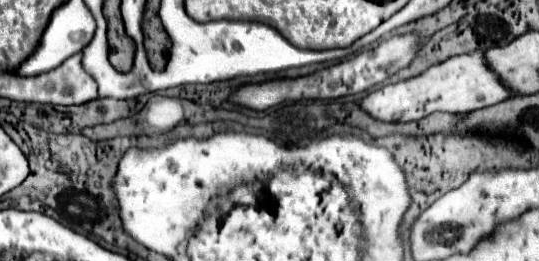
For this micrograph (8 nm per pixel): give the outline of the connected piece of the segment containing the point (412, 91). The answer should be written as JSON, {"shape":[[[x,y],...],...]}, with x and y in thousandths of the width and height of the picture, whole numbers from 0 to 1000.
{"shape":[[[878,195],[866,211],[844,211],[814,249],[803,249],[788,280],[755,310],[714,326],[685,356],[670,387],[670,410],[707,464],[777,464],[807,425],[874,433],[944,372],[944,333],[926,303],[926,287],[918,287],[915,257],[904,241],[900,195]]]}

